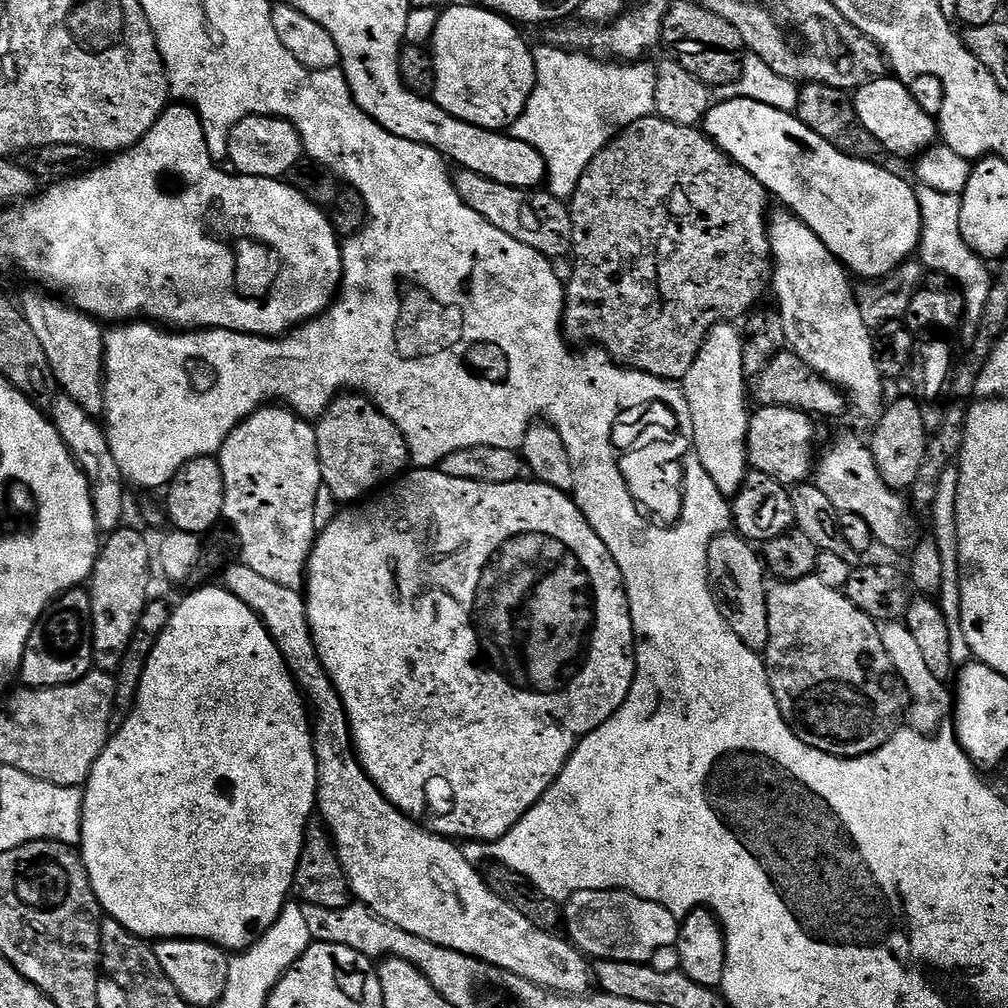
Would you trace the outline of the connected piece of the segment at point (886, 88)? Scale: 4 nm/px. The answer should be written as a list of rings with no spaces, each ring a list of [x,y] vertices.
[[[872,78],[868,83],[863,84],[861,88],[855,89],[854,103],[856,113],[862,122],[862,126],[868,131],[874,139],[884,147],[885,153],[893,152],[896,156],[912,156],[919,157],[921,154],[933,147],[938,140],[938,124],[933,117],[926,114],[926,110],[922,110],[922,106],[918,106],[918,102],[912,97],[912,89],[905,81],[899,78]]]

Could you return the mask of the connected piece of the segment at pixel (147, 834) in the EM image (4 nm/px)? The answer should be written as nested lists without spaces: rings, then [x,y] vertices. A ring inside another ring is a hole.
[[[222,586],[200,588],[197,592],[190,593],[180,605],[175,605],[172,608],[172,617],[166,626],[166,630],[162,630],[154,650],[148,655],[148,661],[136,691],[136,702],[132,705],[132,711],[128,714],[128,721],[119,730],[113,731],[107,746],[104,747],[98,758],[98,762],[94,762],[92,772],[88,775],[88,783],[83,785],[82,791],[84,793],[84,808],[82,809],[82,826],[80,827],[80,842],[78,845],[80,858],[84,861],[84,868],[88,871],[90,878],[90,886],[94,890],[101,909],[111,919],[122,922],[122,926],[126,926],[126,930],[130,930],[140,939],[149,942],[157,940],[208,940],[214,946],[223,948],[225,952],[235,954],[243,952],[254,942],[258,942],[258,938],[262,938],[262,934],[266,934],[266,930],[270,930],[270,926],[274,926],[274,922],[278,922],[284,905],[289,903],[292,879],[296,873],[298,858],[304,845],[304,830],[313,819],[314,809],[316,808],[316,755],[312,749],[310,713],[304,703],[304,697],[300,695],[300,689],[296,687],[292,675],[288,672],[288,663],[282,658],[282,654],[272,641],[272,635],[266,630],[264,624],[248,606],[238,598],[234,598],[234,594],[230,594]]]

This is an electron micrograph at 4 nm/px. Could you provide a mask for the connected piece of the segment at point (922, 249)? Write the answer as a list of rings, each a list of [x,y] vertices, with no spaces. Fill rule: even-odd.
[[[921,187],[917,191],[916,197],[922,214],[922,230],[918,249],[919,263],[933,273],[949,276],[959,286],[961,294],[964,295],[964,315],[966,317],[962,325],[962,332],[965,332],[965,337],[971,338],[976,334],[976,324],[982,318],[986,297],[990,295],[993,273],[990,271],[989,265],[964,241],[960,229],[960,196],[942,194],[933,188]]]

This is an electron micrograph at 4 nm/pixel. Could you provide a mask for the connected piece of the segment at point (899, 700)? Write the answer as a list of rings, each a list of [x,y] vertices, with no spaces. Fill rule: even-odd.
[[[814,574],[801,580],[776,580],[768,585],[768,613],[770,614],[770,642],[764,647],[762,663],[768,667],[768,688],[774,690],[778,710],[782,710],[784,720],[792,728],[802,744],[814,746],[817,752],[825,752],[834,758],[863,758],[868,752],[879,752],[882,745],[888,743],[891,736],[897,735],[899,724],[906,712],[906,696],[902,685],[892,670],[892,663],[882,646],[881,625],[871,620],[850,598],[844,596],[838,588],[825,586]]]

